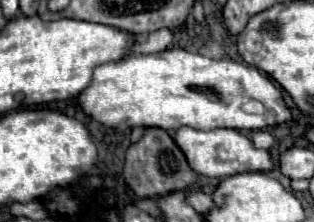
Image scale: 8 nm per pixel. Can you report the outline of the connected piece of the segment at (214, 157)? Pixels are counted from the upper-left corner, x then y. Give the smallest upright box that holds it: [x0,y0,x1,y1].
[174,126,274,180]

